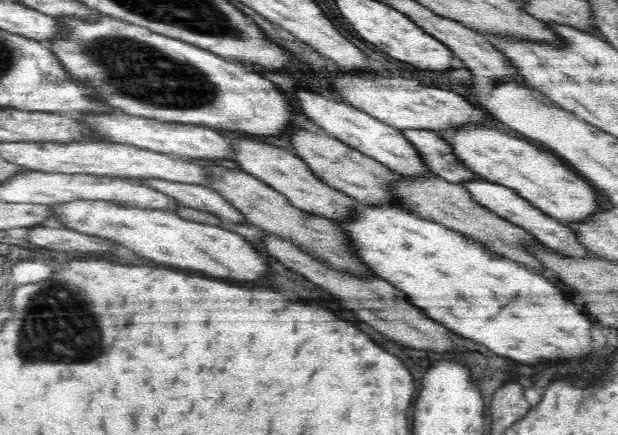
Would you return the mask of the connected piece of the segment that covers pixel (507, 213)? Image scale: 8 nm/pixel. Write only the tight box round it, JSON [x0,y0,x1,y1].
[460,179,593,258]

